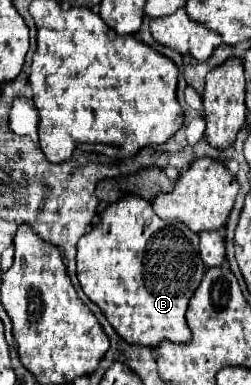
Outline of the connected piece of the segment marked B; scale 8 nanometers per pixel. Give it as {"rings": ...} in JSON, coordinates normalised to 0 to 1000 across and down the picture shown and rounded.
{"rings":[[[526,501],[494,506],[438,527],[414,553],[398,553],[398,574],[319,616],[303,678],[311,730],[335,761],[406,803],[486,881],[590,901],[622,901],[653,881],[693,891],[749,891],[765,881],[733,818],[757,766],[773,766],[821,694],[789,657],[789,605],[757,600],[725,574],[653,574],[614,553],[598,522]]]}

